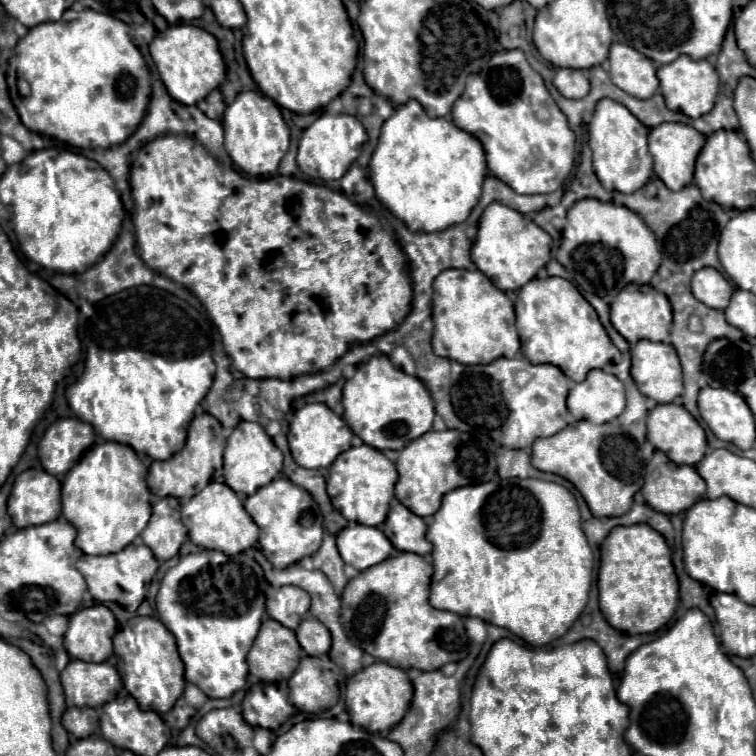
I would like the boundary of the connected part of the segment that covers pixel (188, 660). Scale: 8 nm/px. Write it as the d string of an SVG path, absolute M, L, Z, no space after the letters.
M220 551L190 553L180 557L176 575L170 567L156 595L160 621L174 633L180 657L186 665L186 679L208 697L224 699L246 685L246 655L260 629L266 595L260 585L258 567L248 555L228 557Z

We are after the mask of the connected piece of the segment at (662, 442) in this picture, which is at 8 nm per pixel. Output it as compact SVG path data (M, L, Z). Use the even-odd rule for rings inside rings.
M674 403L656 405L648 413L646 425L648 425L648 441L656 449L666 453L670 461L674 461L678 465L696 465L706 455L706 435L704 435L704 429L700 427L700 423L682 405L674 405Z

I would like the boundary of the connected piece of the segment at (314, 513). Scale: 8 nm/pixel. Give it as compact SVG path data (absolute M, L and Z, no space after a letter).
M274 479L270 485L258 489L244 501L246 511L260 527L260 549L274 567L286 567L298 563L302 557L314 555L322 543L322 513L318 503L306 493L306 489L294 485L288 479Z

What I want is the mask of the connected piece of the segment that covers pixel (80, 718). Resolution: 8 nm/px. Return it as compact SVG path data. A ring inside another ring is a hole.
M68 707L62 725L74 737L90 737L98 729L98 713L92 707Z

